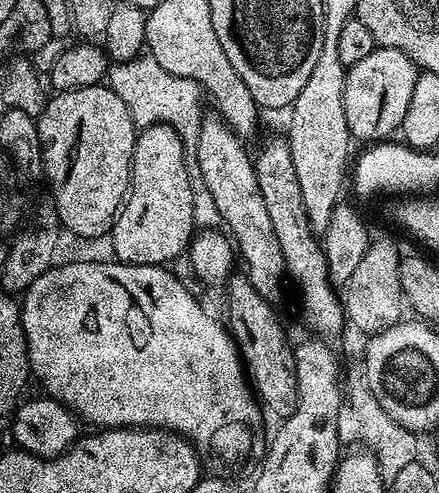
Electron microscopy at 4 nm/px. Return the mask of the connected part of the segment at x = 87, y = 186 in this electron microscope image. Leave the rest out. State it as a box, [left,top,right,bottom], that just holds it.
[37,83,137,237]

